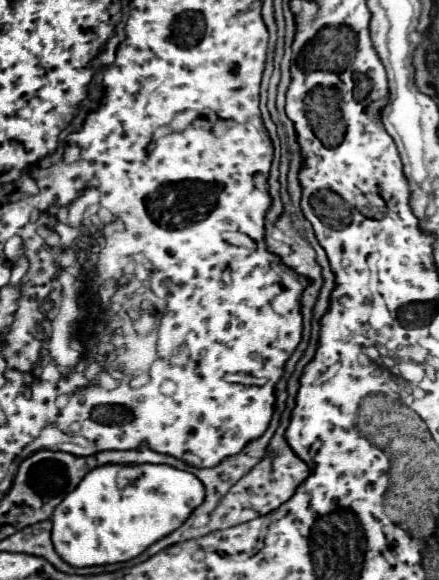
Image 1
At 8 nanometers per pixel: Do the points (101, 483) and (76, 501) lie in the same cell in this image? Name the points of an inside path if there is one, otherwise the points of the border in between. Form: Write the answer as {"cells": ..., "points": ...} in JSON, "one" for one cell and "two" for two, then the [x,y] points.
{"cells":"one","points":[[87,489]]}

